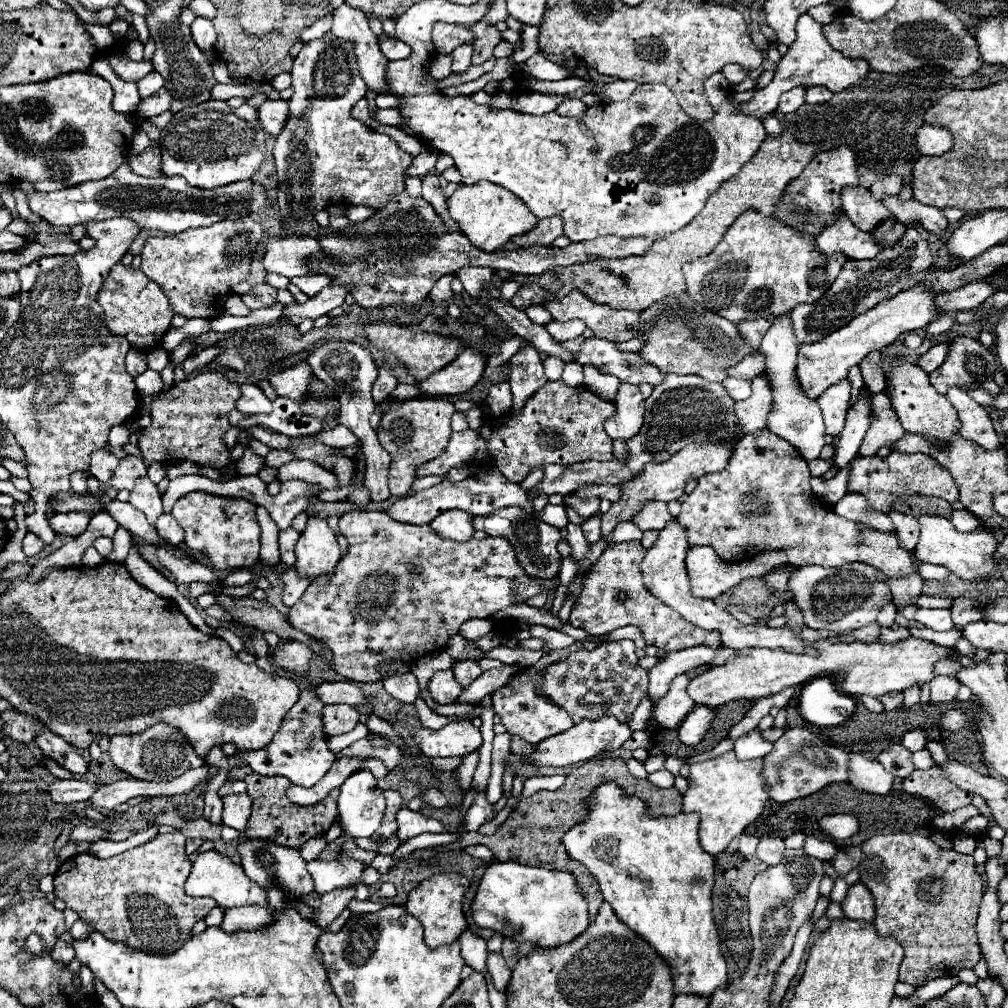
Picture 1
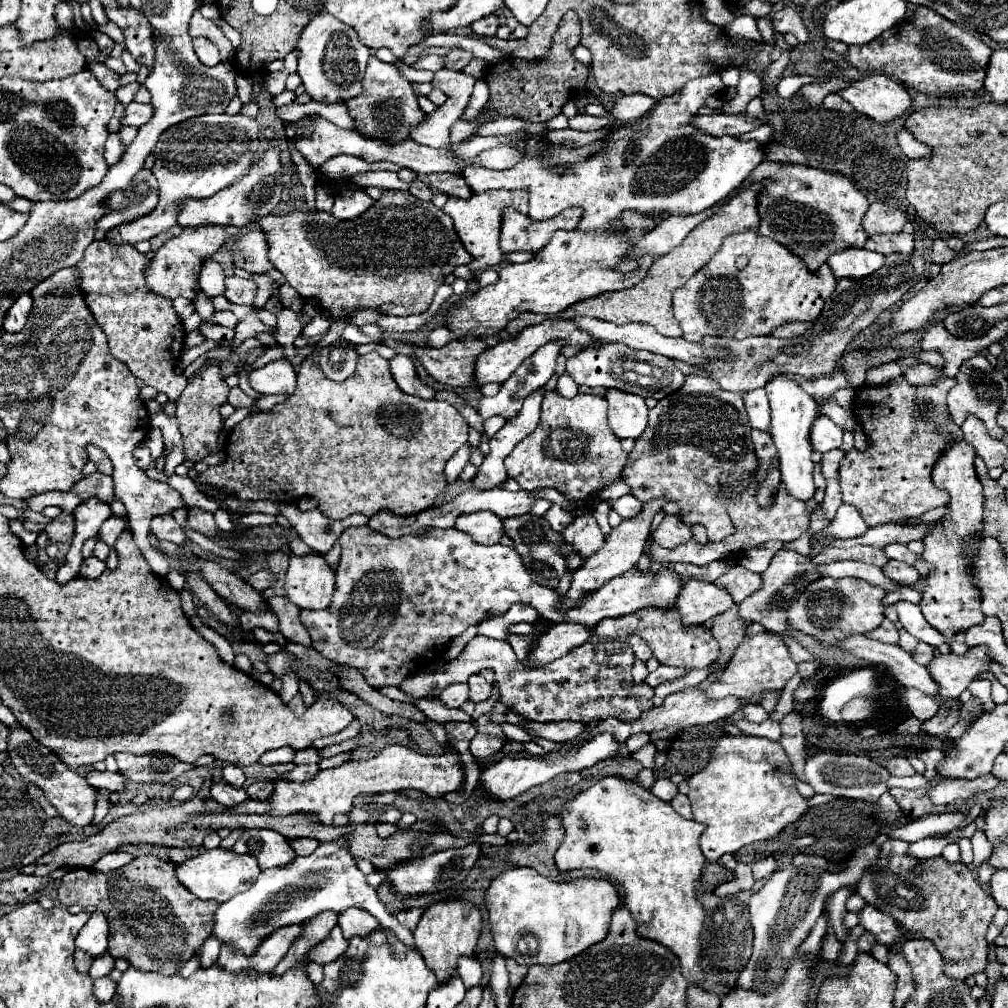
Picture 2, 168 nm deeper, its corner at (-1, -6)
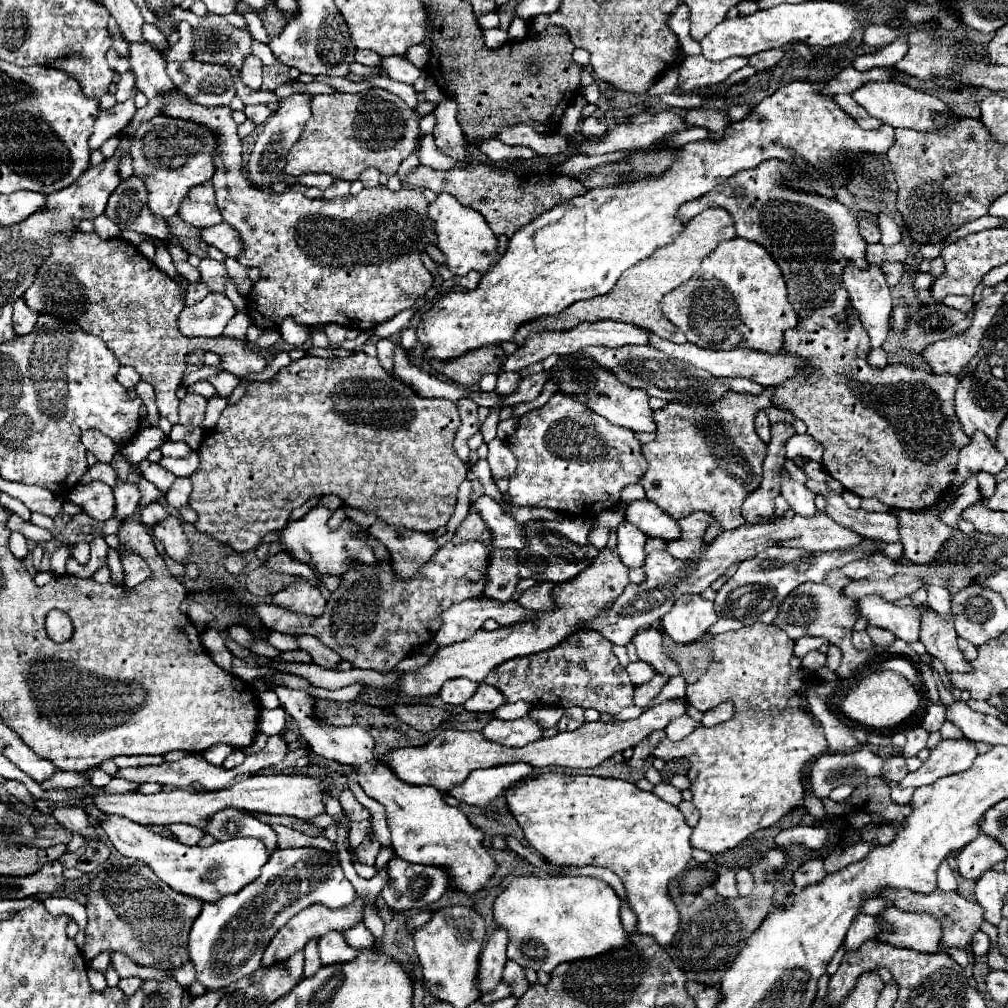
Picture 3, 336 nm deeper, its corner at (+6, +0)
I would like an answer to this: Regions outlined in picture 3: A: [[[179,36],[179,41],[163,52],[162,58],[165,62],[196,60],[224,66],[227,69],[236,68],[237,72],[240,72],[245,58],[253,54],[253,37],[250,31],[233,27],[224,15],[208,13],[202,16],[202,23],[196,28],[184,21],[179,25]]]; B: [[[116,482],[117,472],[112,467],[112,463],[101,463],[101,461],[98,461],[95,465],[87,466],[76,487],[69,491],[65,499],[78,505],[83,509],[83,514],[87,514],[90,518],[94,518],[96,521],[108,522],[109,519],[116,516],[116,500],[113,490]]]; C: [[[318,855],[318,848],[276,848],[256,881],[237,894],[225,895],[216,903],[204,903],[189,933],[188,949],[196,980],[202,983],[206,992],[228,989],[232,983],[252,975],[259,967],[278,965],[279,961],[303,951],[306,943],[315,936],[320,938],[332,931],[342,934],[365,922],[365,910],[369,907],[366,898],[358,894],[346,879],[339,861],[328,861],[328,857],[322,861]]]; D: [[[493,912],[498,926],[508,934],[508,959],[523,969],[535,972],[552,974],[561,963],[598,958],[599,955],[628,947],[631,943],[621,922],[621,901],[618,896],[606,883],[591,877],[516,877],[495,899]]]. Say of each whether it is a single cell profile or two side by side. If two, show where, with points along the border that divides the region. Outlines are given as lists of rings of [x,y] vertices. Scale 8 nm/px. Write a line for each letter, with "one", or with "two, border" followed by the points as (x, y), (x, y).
A: two, border (192, 27), (190, 56), (193, 59)
B: two, border (78, 484), (86, 484), (96, 479), (105, 482), (112, 488)
C: two, border (356, 891), (344, 906), (334, 908), (316, 902), (294, 914), (269, 941), (261, 966)
D: one

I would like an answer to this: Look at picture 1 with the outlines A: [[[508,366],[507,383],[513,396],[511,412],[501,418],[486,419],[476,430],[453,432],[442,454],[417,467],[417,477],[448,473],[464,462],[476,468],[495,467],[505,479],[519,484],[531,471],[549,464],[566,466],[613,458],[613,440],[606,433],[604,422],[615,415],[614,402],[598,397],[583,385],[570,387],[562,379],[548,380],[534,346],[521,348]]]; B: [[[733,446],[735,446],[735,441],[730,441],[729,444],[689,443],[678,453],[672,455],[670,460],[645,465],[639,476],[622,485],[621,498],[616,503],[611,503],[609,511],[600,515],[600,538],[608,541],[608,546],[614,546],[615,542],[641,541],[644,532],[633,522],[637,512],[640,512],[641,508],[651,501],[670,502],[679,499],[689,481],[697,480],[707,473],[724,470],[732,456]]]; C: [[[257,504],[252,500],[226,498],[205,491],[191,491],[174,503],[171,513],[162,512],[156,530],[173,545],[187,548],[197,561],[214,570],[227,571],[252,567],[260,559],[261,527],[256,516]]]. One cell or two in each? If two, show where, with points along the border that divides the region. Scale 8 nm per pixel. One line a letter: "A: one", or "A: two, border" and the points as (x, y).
A: two, border (549, 380), (522, 407), (517, 411), (511, 412)
B: two, border (632, 522), (623, 521), (612, 531), (610, 535), (615, 541)
C: two, border (170, 514), (183, 528), (183, 545)

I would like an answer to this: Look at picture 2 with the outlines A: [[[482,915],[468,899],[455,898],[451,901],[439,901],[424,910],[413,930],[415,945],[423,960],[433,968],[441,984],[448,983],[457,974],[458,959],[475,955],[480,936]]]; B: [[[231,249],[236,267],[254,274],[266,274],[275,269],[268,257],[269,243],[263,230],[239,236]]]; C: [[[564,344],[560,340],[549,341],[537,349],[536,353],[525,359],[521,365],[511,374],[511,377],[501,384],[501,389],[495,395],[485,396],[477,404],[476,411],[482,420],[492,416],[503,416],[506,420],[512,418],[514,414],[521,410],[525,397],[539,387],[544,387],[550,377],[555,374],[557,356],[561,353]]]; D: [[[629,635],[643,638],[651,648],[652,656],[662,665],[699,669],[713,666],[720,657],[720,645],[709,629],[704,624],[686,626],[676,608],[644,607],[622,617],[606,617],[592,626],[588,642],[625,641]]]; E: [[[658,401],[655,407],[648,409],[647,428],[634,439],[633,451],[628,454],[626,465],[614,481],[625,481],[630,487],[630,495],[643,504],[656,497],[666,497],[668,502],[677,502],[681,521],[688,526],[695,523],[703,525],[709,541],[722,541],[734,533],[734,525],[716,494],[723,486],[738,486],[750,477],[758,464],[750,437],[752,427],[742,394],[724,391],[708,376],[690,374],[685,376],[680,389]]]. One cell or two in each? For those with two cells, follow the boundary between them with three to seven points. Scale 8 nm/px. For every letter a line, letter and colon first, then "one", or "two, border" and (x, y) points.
A: one
B: one
C: one
D: one
E: one

